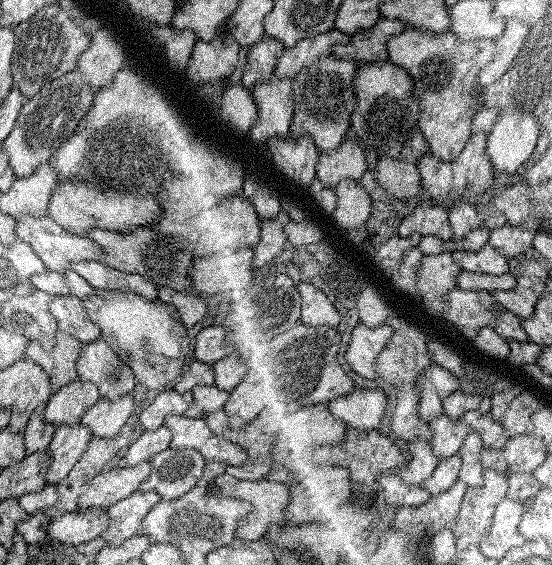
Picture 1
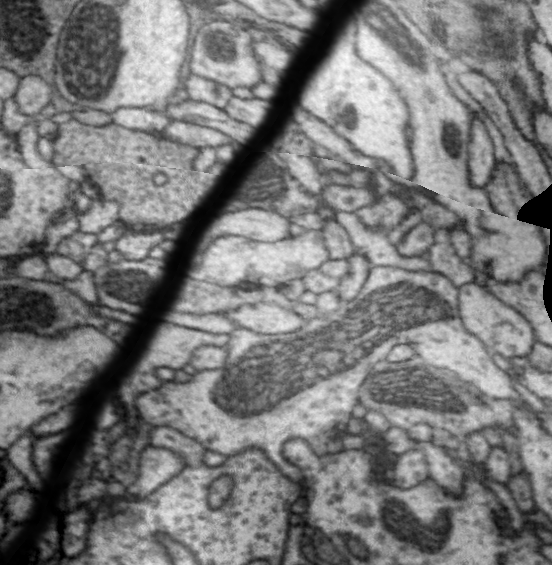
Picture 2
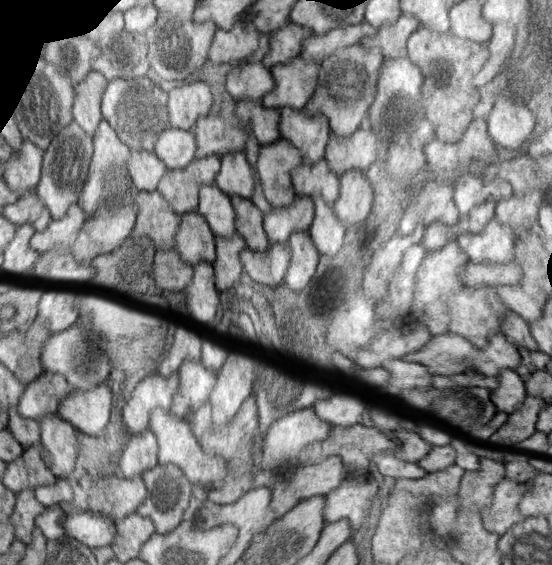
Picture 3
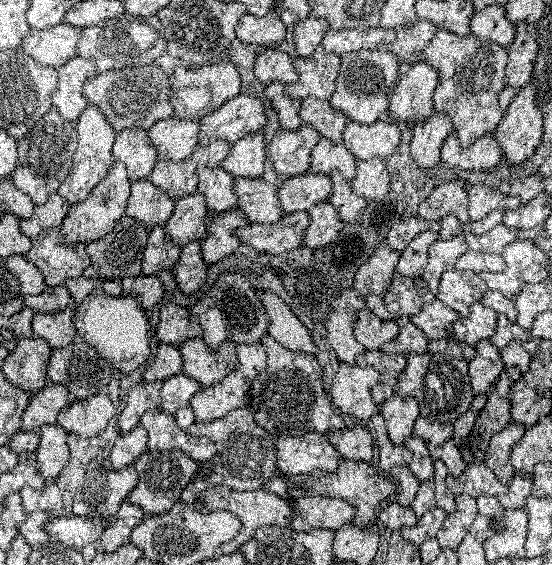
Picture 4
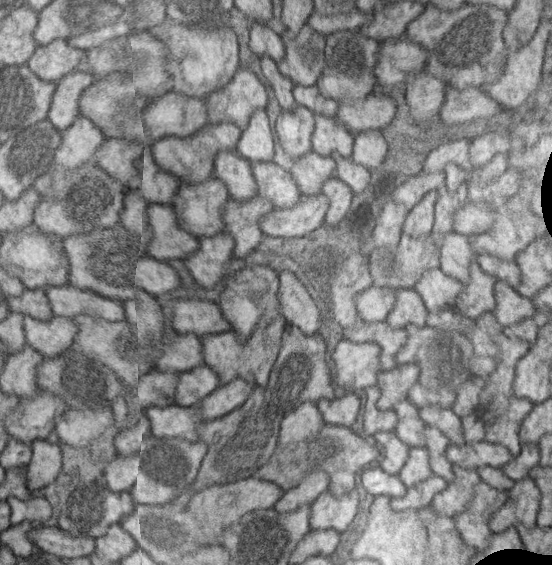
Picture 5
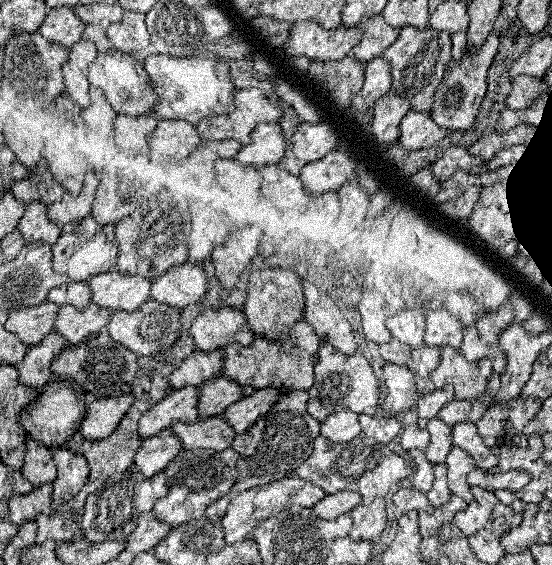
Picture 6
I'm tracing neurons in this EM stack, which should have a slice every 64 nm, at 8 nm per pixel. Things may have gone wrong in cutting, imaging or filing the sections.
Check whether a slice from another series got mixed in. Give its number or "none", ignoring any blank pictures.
2

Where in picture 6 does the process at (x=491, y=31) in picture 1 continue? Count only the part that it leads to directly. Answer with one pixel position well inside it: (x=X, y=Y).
(x=454, y=17)

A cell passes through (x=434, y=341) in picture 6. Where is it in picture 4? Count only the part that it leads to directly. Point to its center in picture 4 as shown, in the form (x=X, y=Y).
(x=410, y=340)

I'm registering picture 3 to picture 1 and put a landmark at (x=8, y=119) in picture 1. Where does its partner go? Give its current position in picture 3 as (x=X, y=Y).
(x=33, y=168)

